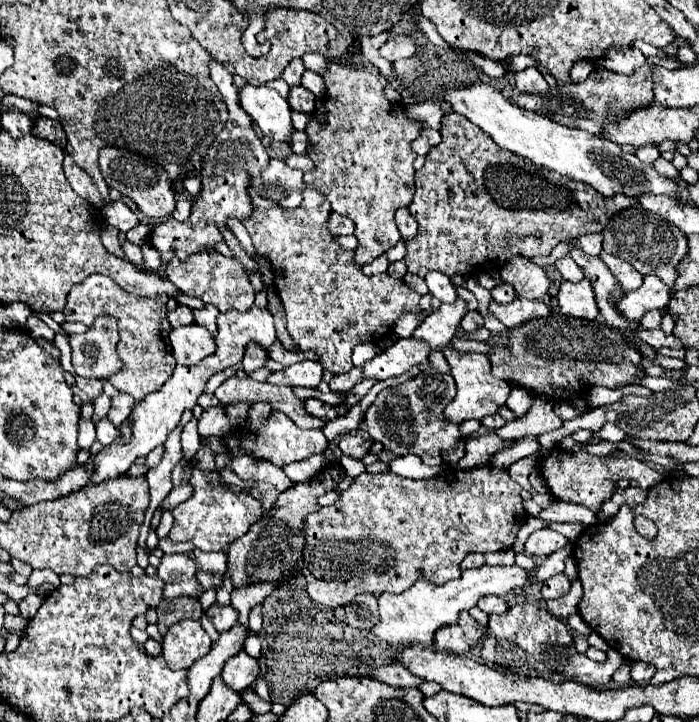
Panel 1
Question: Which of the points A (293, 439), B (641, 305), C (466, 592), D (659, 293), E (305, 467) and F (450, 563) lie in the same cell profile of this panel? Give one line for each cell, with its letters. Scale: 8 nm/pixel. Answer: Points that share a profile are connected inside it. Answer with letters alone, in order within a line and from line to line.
A
B D
C
E
F

